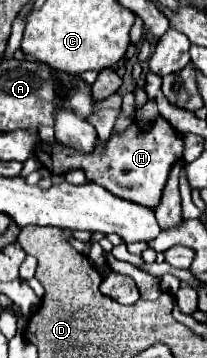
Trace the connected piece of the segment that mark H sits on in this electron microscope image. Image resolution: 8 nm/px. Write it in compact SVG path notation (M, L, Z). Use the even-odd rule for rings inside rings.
M158 117L144 129L134 121L124 133L112 133L106 143L98 139L92 153L80 153L58 141L50 143L40 141L34 147L34 157L52 175L66 175L72 169L82 169L88 181L98 183L112 195L154 209L158 205L158 199L162 197L162 187L166 185L170 167L178 159L182 159L182 151L184 151L184 137L164 117Z

